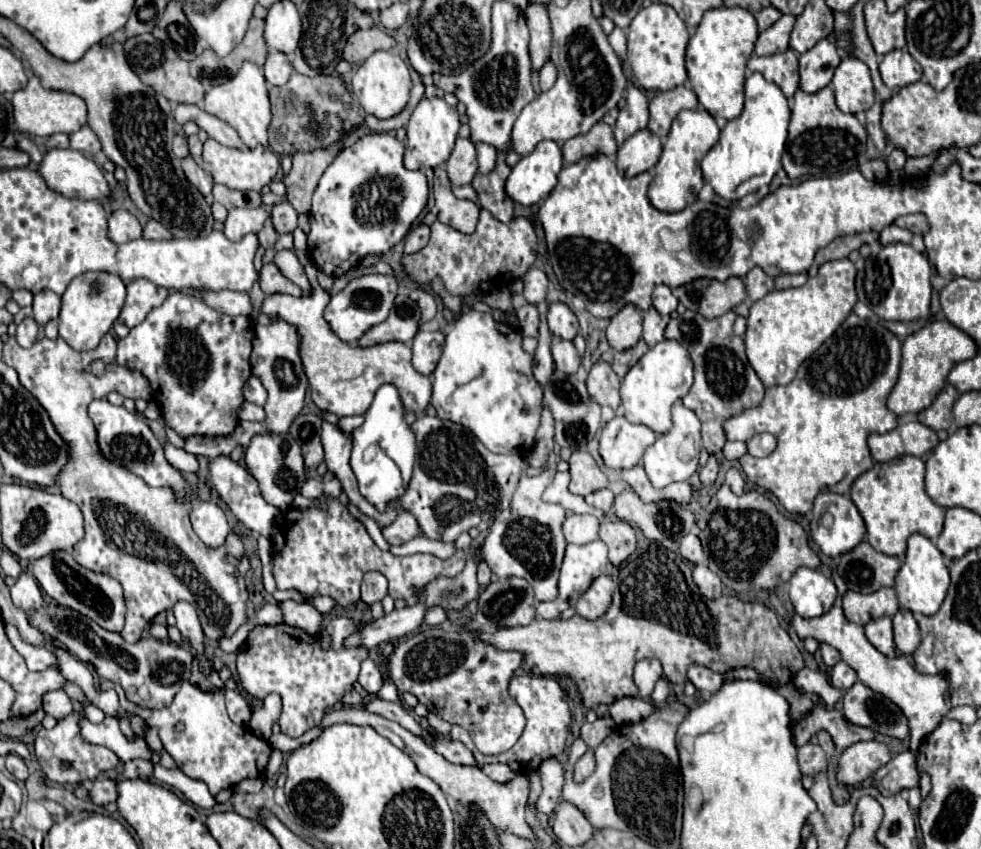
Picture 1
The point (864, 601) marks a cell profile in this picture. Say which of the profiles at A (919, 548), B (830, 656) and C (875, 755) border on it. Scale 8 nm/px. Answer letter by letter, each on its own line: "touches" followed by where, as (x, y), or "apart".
A: touches (896, 596)
B: apart
C: apart

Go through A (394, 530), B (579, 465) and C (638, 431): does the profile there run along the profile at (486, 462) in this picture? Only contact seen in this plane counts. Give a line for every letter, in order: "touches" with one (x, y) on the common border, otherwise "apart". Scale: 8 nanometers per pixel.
A: touches (415, 518)
B: apart
C: apart

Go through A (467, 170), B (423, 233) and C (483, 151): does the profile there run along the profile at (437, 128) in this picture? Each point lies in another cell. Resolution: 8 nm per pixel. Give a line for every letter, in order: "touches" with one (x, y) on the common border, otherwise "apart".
A: touches (451, 151)
B: apart
C: apart

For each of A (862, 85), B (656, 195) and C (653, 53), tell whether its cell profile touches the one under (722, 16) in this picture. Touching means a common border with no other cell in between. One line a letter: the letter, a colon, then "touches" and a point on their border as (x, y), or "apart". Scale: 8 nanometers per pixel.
A: apart
B: touches (707, 112)
C: touches (687, 45)

